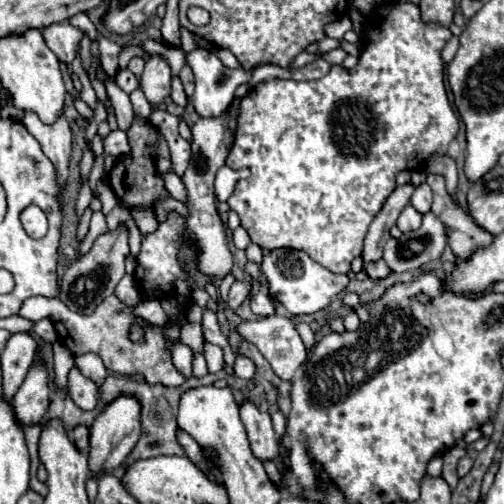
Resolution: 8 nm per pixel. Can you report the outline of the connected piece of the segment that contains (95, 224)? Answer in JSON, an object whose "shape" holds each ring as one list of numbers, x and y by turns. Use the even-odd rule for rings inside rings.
{"shape":[[94,211,94,215,92,215,92,221,90,221,90,231,88,231,88,235,84,237,84,249,80,249,80,253,84,255,84,253,88,253,88,249,92,247,92,241,100,235,100,233,104,233,108,227,106,227,106,217,104,217,104,213,102,211]]}

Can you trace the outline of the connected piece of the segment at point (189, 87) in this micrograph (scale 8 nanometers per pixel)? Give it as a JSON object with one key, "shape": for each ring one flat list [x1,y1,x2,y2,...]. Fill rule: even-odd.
{"shape":[[188,65,182,67,180,71,180,79,184,83,184,91,186,91,186,97,192,99,192,93,194,93,194,75,192,75,192,69]]}

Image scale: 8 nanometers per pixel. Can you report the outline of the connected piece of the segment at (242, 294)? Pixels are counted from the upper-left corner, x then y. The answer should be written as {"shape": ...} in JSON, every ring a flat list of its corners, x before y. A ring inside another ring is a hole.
{"shape":[[236,281,230,287,230,293,228,293,228,307,230,309,236,309,246,299,248,293,250,293,250,285,248,283,242,283,242,281]]}

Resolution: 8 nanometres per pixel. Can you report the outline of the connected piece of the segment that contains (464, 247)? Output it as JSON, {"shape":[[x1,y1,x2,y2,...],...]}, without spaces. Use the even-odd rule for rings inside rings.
{"shape":[[428,173,428,185,434,191,432,213,436,213,436,217,440,217,448,227,448,241,456,257,468,257,472,249,492,241,492,235,476,225,472,217,466,215,464,209,458,207,458,203,448,195,442,175]]}

